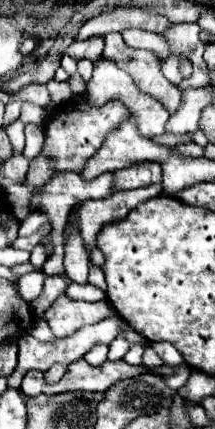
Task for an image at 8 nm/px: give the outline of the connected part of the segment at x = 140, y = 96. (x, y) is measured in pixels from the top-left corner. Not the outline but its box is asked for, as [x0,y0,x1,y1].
[87,58,169,138]

